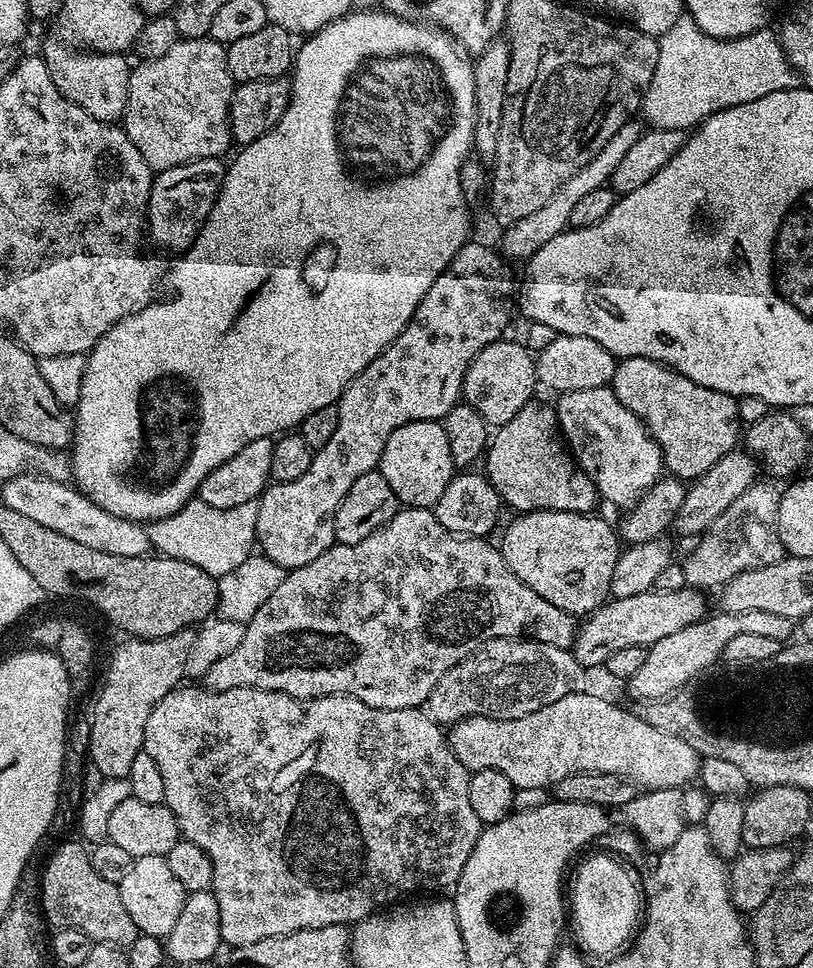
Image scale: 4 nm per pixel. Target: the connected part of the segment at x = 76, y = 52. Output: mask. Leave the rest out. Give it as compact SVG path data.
M48 40L44 44L42 59L50 70L50 82L74 106L82 106L86 114L104 124L123 121L128 93L128 56L118 52L89 52L60 40Z

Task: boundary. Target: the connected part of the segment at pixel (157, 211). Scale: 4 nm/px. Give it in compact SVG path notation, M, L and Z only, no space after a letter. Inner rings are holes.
M202 158L156 172L148 199L146 236L168 252L183 253L192 247L194 238L206 222L224 181L225 165L216 158Z

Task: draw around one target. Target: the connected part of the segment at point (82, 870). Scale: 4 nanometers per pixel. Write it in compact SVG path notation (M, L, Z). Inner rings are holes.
M60 842L56 849L52 852L52 857L48 860L48 865L45 863L43 865L43 877L40 882L40 903L44 910L44 919L53 929L57 928L73 928L74 930L82 930L82 934L86 934L93 942L98 944L115 944L117 946L127 946L133 944L137 938L136 927L134 926L134 918L130 918L130 913L126 910L126 906L122 902L122 894L120 893L120 886L114 882L106 882L106 878L99 876L97 872L94 871L94 866L92 865L92 857L90 855L89 849L85 847L83 843L80 844L64 844L68 842Z

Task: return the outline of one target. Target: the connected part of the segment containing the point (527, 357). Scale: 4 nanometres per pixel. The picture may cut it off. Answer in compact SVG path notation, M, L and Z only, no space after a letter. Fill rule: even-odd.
M501 338L483 348L470 362L464 379L463 399L474 406L478 414L482 414L489 426L510 422L510 418L514 418L514 414L518 414L518 410L522 410L522 406L533 399L535 392L532 391L538 388L533 353L519 339L508 339Z

